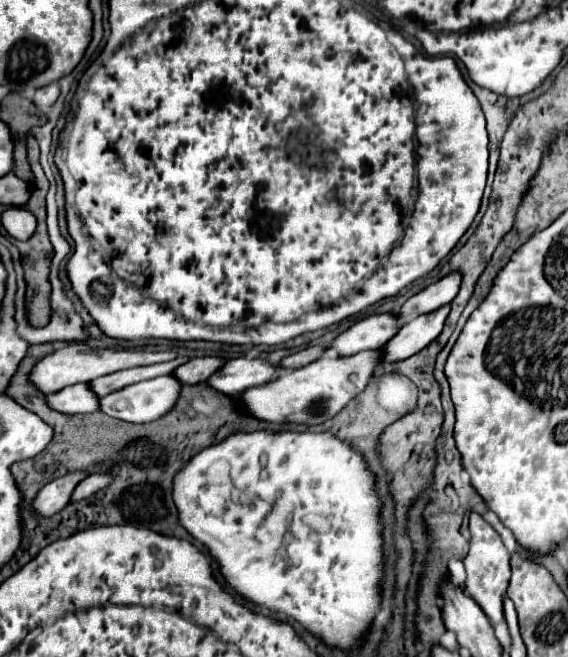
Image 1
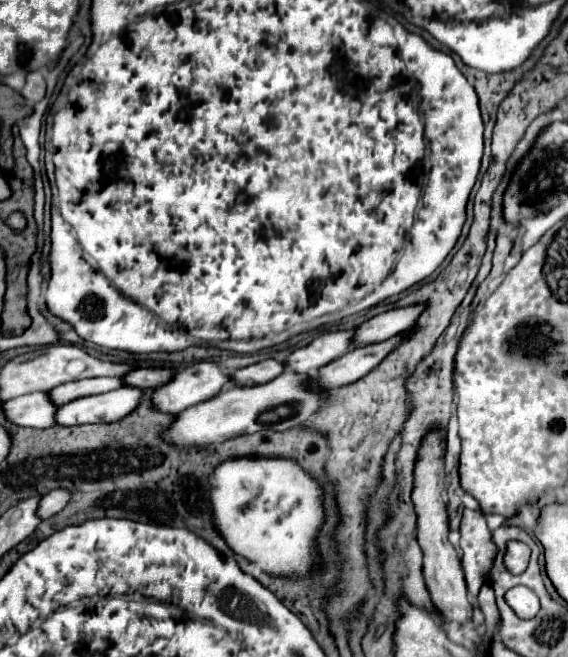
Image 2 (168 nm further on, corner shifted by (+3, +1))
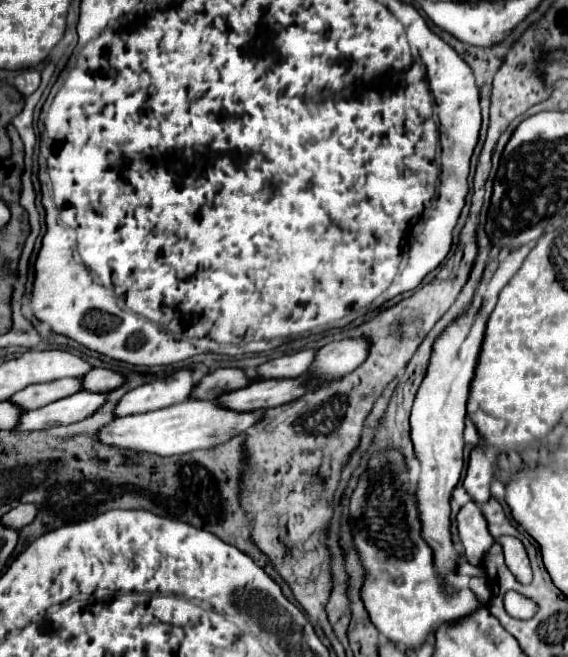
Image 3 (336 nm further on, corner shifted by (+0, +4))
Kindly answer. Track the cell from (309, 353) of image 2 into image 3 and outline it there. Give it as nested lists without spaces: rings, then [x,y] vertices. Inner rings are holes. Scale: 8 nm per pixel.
[[[301,351],[293,355],[283,355],[277,359],[271,359],[255,369],[255,381],[263,379],[293,379],[299,377],[311,367],[315,357],[315,351]]]

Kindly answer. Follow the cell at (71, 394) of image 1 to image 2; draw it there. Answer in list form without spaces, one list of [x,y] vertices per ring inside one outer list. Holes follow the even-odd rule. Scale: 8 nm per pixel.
[[[26,394],[4,402],[4,410],[10,422],[18,426],[50,428],[56,426],[56,404],[48,394]]]

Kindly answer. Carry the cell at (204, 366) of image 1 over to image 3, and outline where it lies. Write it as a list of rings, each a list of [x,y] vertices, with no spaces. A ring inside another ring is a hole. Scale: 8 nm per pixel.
[[[91,369],[83,379],[83,391],[91,393],[109,393],[123,383],[123,377],[111,369]]]

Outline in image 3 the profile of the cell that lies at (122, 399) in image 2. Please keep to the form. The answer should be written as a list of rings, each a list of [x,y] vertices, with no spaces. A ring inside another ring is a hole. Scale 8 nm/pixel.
[[[79,391],[77,395],[69,395],[67,399],[59,399],[47,407],[23,411],[23,419],[19,421],[17,431],[41,431],[55,425],[77,423],[95,413],[105,403],[105,397],[107,395],[103,393]]]

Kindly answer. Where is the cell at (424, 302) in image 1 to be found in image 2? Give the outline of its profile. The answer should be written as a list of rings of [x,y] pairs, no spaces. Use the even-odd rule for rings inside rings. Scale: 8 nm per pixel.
[[[424,302],[394,308],[394,310],[388,310],[384,314],[378,314],[358,328],[356,344],[358,346],[360,344],[374,344],[374,342],[382,342],[398,332],[404,332],[404,330],[414,326],[414,322],[420,318],[422,312],[424,312]]]

